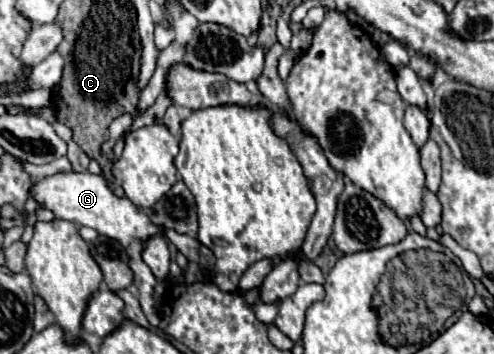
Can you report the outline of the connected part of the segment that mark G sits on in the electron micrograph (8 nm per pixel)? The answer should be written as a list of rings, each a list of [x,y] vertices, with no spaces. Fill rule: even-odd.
[[[62,171],[50,177],[42,177],[36,179],[34,185],[30,187],[30,195],[44,207],[50,209],[58,219],[66,219],[66,221],[74,221],[78,225],[86,225],[96,229],[100,235],[118,239],[128,255],[130,255],[130,267],[134,271],[134,285],[138,287],[140,293],[140,305],[142,311],[146,315],[146,319],[150,321],[150,325],[158,327],[158,321],[161,319],[161,306],[153,298],[153,288],[158,280],[154,277],[146,263],[142,263],[140,259],[140,251],[142,251],[142,243],[146,241],[148,235],[156,235],[160,233],[160,227],[156,227],[148,215],[140,209],[134,207],[134,203],[130,203],[130,199],[126,197],[116,197],[114,191],[106,185],[106,181],[100,175],[92,175],[92,173],[74,173],[74,171]]]

